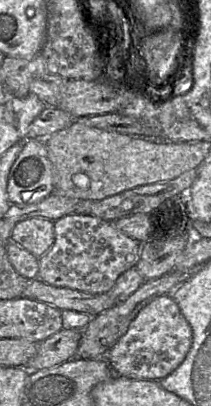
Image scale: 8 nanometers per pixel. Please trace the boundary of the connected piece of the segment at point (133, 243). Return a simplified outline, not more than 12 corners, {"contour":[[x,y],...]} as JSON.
{"contour":[[68,214],[38,279],[107,293],[143,243],[111,221]]}

